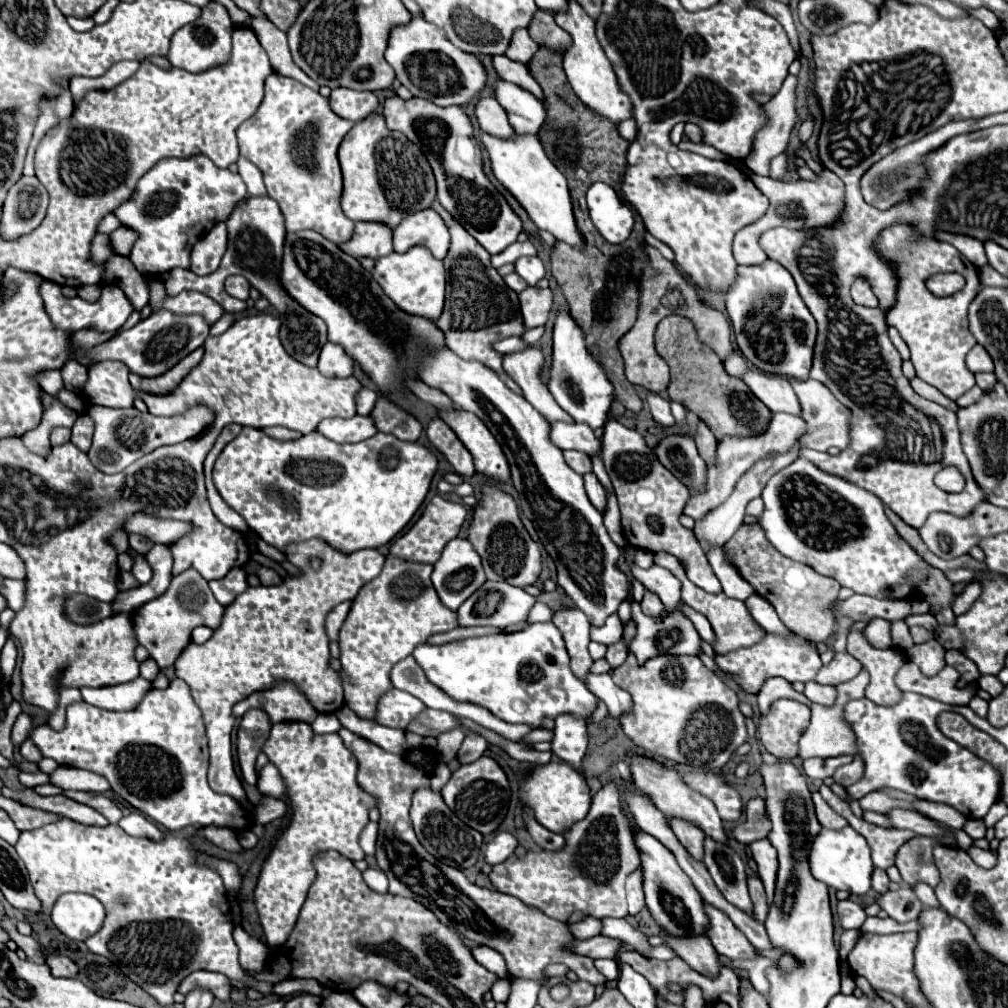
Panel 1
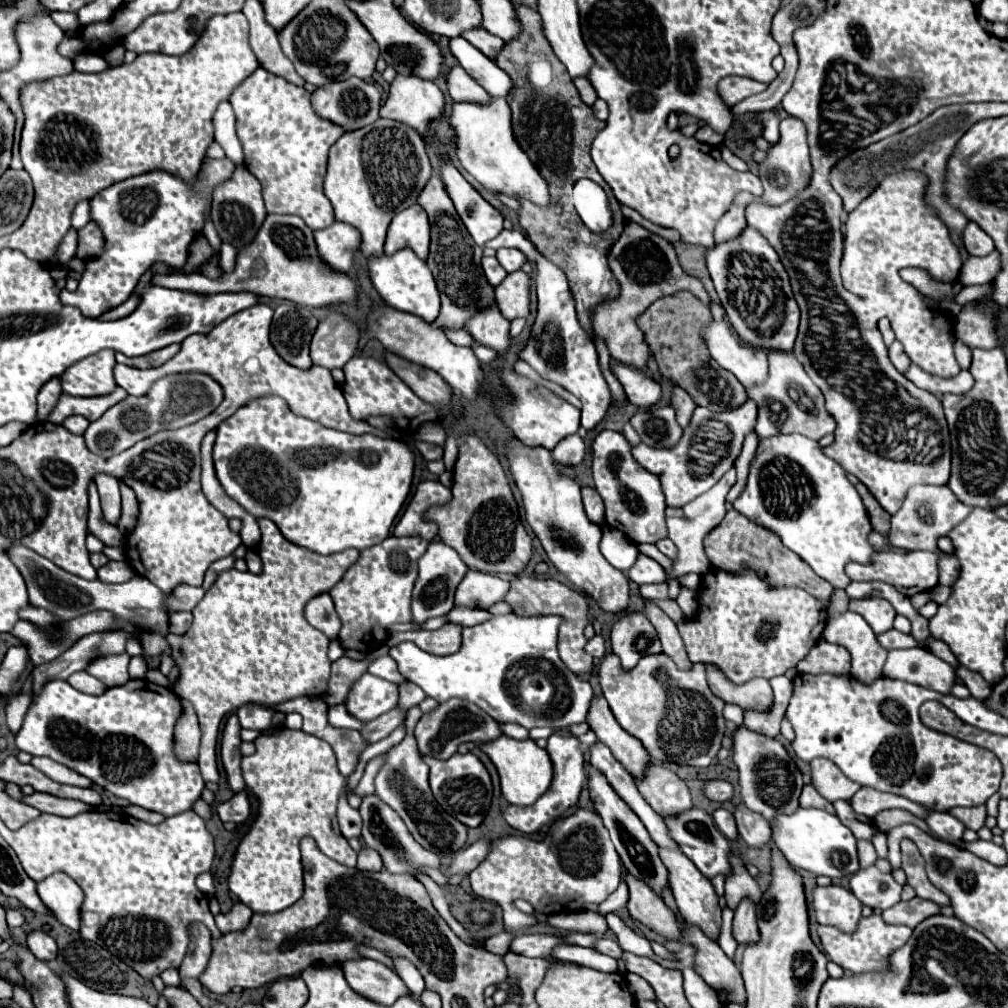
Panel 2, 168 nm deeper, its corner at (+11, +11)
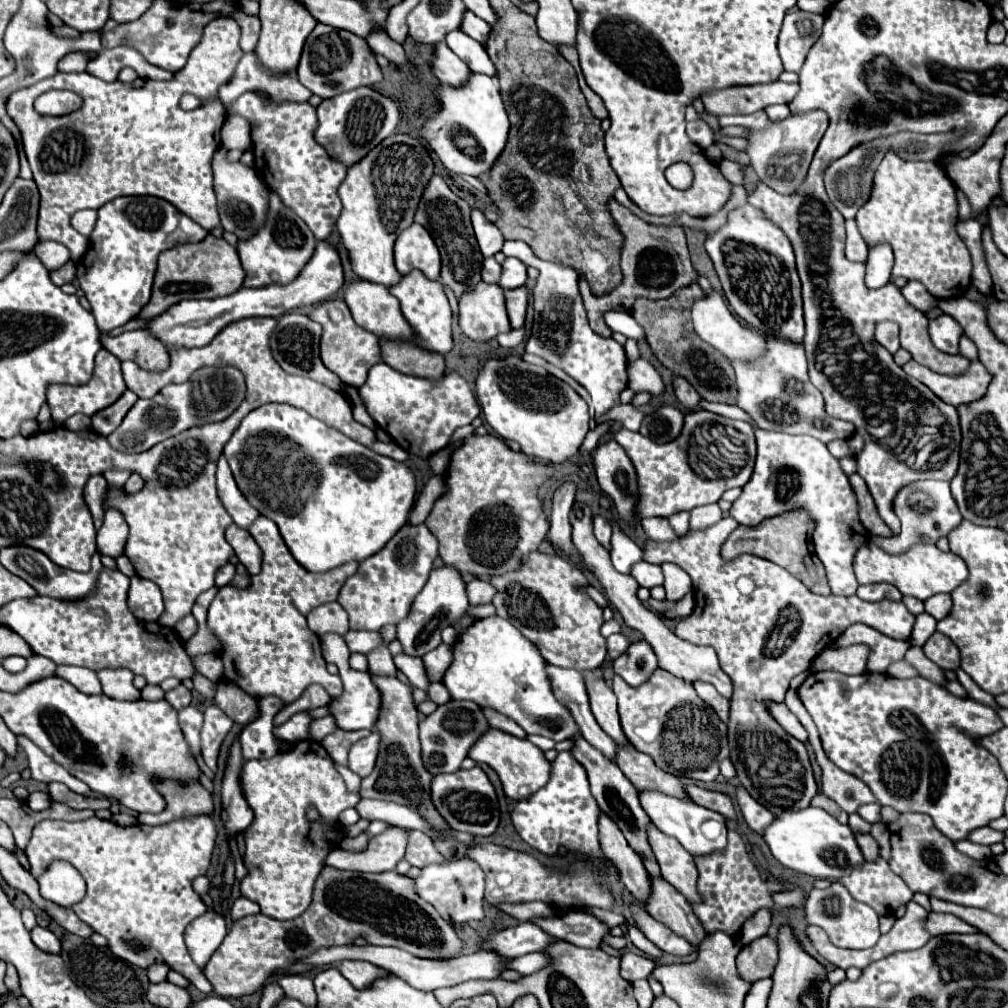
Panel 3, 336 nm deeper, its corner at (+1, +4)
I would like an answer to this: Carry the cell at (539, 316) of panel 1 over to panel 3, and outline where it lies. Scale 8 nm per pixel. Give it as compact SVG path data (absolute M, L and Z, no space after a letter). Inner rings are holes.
M525 286L505 290L505 304L507 304L507 314L511 320L513 328L521 328L525 324L525 314L527 314L527 298L529 292Z

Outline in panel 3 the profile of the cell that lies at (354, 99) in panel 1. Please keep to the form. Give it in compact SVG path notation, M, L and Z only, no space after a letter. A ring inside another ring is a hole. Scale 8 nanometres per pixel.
M355 88L351 92L343 92L339 96L323 100L317 106L319 126L315 132L315 140L325 146L333 158L345 162L345 166L351 166L359 162L381 140L395 132L399 124L397 116L399 108L389 96L383 96L373 88Z

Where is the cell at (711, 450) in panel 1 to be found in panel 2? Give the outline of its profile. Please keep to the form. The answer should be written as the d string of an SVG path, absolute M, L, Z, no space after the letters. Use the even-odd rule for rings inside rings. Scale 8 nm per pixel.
M673 385L673 395L671 395L671 407L675 409L677 413L677 423L681 427L687 427L689 419L691 419L691 411L697 407L693 403L693 399L679 387L679 385Z

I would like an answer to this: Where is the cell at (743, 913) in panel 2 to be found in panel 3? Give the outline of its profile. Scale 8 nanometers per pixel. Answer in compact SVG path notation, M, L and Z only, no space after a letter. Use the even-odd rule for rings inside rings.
M761 936L751 944L743 946L737 954L737 970L741 978L755 982L769 978L777 964L777 942L769 936Z

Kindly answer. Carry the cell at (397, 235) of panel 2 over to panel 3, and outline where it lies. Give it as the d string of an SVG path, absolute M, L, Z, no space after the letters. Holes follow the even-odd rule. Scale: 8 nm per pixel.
M411 224L395 242L395 266L399 274L407 274L413 268L419 268L427 278L439 278L439 250L431 234L421 224Z

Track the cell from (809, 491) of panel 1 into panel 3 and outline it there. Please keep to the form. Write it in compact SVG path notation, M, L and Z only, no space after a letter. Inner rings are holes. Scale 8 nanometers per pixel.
M755 430L757 462L751 480L743 486L741 496L731 506L731 516L739 524L757 526L765 518L777 514L805 510L815 526L813 546L823 562L833 594L853 596L857 580L853 580L853 558L867 544L869 532L859 520L859 502L843 472L839 460L831 456L827 446L813 436L789 436L781 432Z

